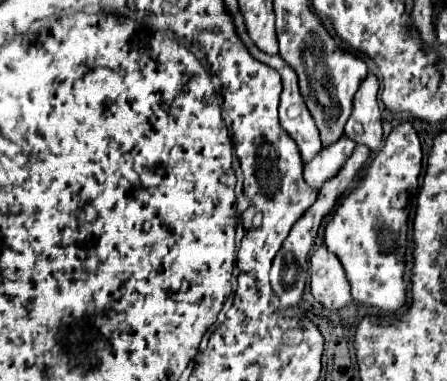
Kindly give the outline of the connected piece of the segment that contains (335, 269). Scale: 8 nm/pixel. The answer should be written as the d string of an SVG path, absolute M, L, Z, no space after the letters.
M325 244L317 246L311 256L311 292L317 302L329 310L339 310L351 302L345 270Z

